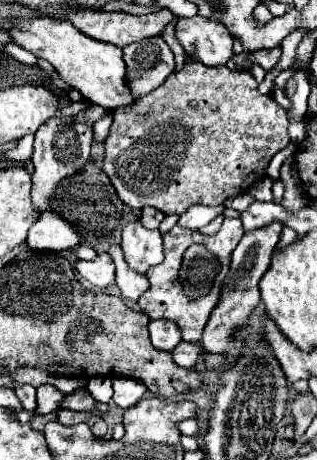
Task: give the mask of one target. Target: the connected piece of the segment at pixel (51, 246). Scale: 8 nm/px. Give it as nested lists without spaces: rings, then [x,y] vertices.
[[[57,213],[39,215],[27,235],[27,245],[33,249],[47,249],[47,251],[67,251],[81,243],[79,231],[65,223],[65,219]]]

